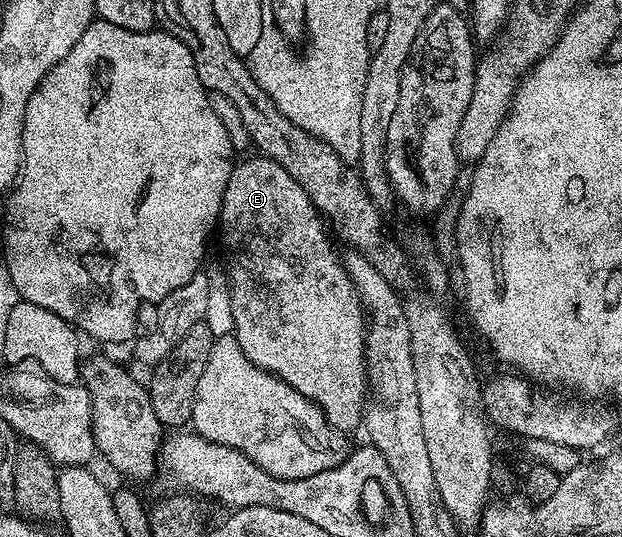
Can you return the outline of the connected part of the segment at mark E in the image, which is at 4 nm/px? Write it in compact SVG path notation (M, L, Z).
M253 156L237 163L234 171L228 176L228 188L224 188L224 200L218 213L217 229L222 230L222 250L226 253L225 277L228 279L230 288L230 300L232 302L232 324L234 325L233 338L240 344L244 356L252 360L261 370L266 370L270 374L275 374L280 380L284 380L296 392L300 392L310 402L314 402L325 416L329 426L334 427L339 432L351 432L350 430L359 429L360 423L364 418L364 407L368 401L368 387L366 384L366 334L364 333L364 307L362 301L358 299L356 288L348 276L343 259L338 258L334 251L334 246L330 243L331 235L328 233L327 223L323 215L319 214L318 209L312 204L308 192L280 168L270 158Z

